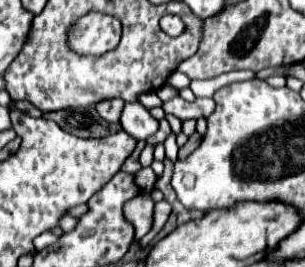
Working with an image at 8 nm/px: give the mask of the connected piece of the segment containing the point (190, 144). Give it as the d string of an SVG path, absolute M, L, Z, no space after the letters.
M192 134L192 136L188 138L188 142L186 142L186 144L180 148L180 152L178 152L178 160L188 158L188 154L192 154L192 152L198 148L200 140L202 140L202 136L200 136L200 134Z

